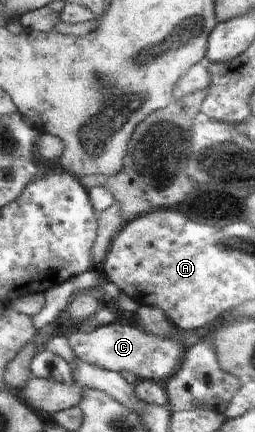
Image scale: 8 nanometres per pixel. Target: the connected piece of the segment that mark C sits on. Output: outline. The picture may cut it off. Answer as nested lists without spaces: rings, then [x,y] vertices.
[[[119,322],[97,327],[88,333],[74,333],[68,339],[72,351],[83,362],[111,372],[128,369],[139,380],[152,380],[162,385],[179,368],[186,349],[178,341],[178,333],[172,338],[161,338],[150,332],[141,331],[140,328],[120,325]]]

